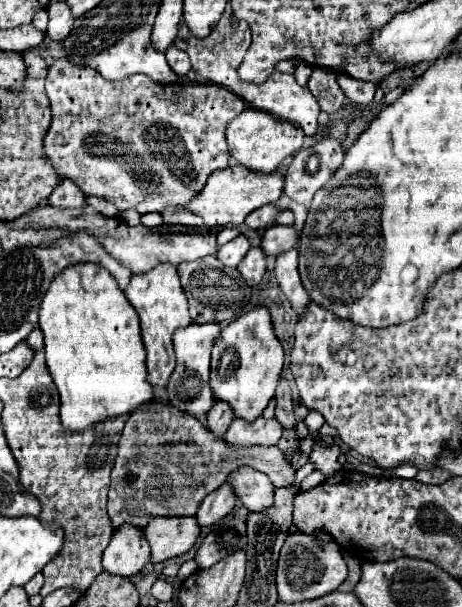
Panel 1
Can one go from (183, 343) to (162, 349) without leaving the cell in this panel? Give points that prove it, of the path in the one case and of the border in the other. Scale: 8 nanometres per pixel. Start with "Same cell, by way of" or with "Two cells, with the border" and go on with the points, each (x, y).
Two cells, with the border (166, 387), (169, 385), (171, 374), (174, 372), (174, 369), (176, 368), (176, 356), (172, 341), (173, 334), (179, 328), (189, 327), (192, 323)

